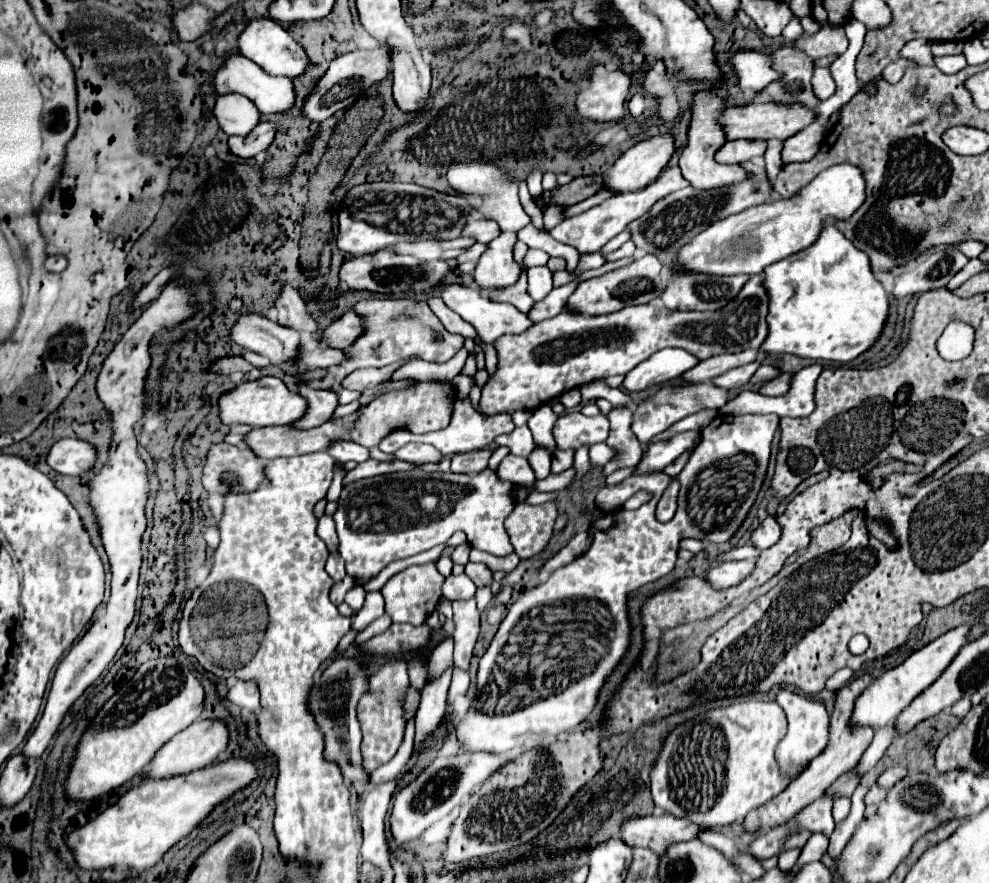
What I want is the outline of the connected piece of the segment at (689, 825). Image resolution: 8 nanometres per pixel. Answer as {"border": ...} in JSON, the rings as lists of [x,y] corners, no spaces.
{"border":[[[672,814],[662,816],[630,816],[620,826],[620,838],[628,846],[642,846],[654,850],[658,856],[664,854],[668,844],[696,838],[700,826],[688,818],[676,818]]]}

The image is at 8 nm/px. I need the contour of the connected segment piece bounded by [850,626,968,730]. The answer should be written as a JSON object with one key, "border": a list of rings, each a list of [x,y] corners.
{"border":[[[958,626],[954,630],[948,630],[946,634],[938,636],[918,652],[912,652],[900,666],[890,668],[882,672],[872,684],[856,698],[854,710],[852,710],[852,726],[870,726],[870,728],[884,728],[884,724],[890,724],[898,718],[898,714],[922,692],[926,690],[940,674],[942,670],[952,662],[956,652],[966,644],[966,632],[968,626]]]}

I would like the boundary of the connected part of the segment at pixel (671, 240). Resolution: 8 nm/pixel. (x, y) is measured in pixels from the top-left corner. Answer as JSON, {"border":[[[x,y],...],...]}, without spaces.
{"border":[[[752,162],[740,164],[746,172],[752,174],[752,180],[744,180],[740,184],[732,184],[732,188],[712,188],[712,190],[696,190],[692,186],[682,188],[678,192],[672,192],[668,198],[658,200],[650,212],[646,212],[640,220],[634,220],[628,230],[632,234],[632,240],[640,252],[648,254],[660,254],[660,252],[678,252],[684,244],[688,244],[694,236],[698,236],[704,228],[708,228],[712,222],[726,218],[730,214],[742,212],[744,208],[764,204],[770,196],[770,182],[766,178],[766,170],[760,166],[754,166]]]}

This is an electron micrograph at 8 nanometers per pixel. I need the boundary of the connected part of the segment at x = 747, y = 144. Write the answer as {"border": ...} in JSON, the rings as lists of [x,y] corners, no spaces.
{"border":[[[730,140],[720,150],[716,150],[716,160],[720,164],[740,164],[752,156],[760,156],[766,150],[764,140]]]}

